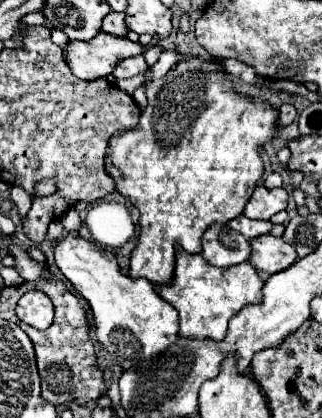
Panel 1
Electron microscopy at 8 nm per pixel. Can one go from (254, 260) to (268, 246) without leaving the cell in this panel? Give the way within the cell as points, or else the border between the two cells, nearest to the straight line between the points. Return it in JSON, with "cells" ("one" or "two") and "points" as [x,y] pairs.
{"cells":"one","points":[[264,257]]}

